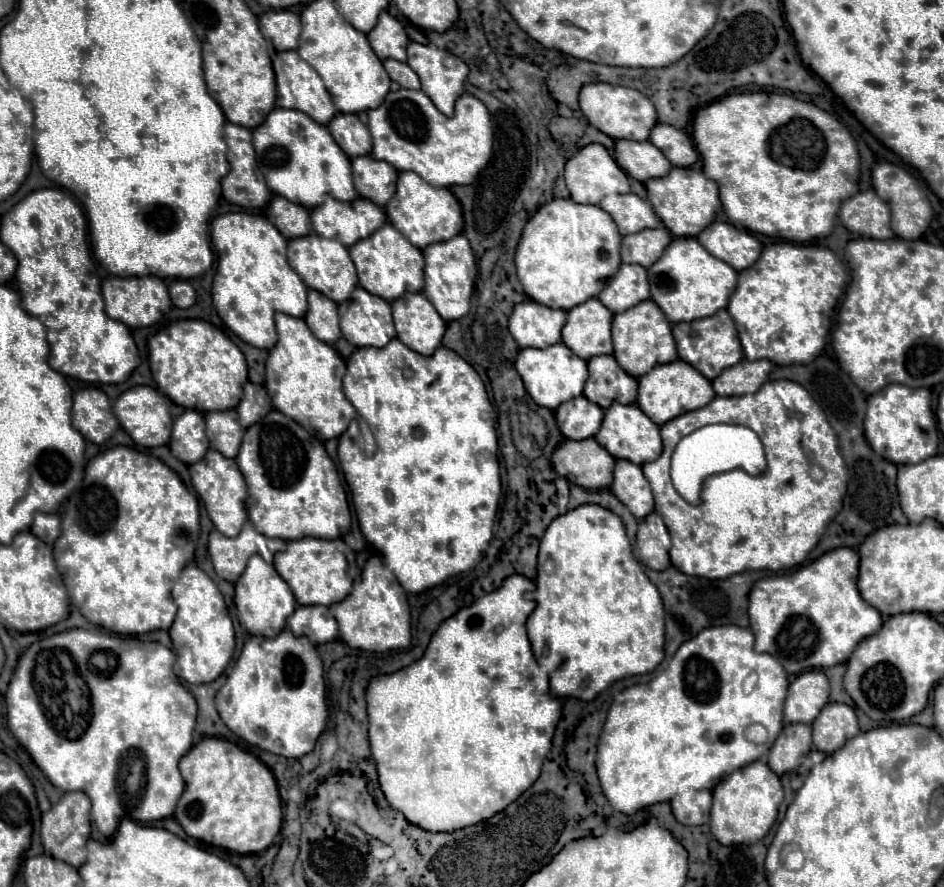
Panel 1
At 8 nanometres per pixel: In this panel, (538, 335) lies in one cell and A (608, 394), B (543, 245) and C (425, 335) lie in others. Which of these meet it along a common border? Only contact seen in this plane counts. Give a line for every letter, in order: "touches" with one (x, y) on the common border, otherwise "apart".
A: apart
B: touches (547, 306)
C: apart

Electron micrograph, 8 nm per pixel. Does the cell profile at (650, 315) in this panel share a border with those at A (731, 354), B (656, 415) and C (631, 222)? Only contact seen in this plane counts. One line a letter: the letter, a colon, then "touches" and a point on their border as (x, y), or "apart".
A: touches (674, 341)
B: touches (657, 364)
C: apart

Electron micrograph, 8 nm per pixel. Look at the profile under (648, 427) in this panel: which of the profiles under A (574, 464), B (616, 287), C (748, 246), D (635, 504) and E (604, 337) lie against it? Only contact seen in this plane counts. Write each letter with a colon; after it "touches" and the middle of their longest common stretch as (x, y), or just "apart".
A: touches (605, 449)
B: apart
C: apart
D: touches (630, 460)
E: apart

